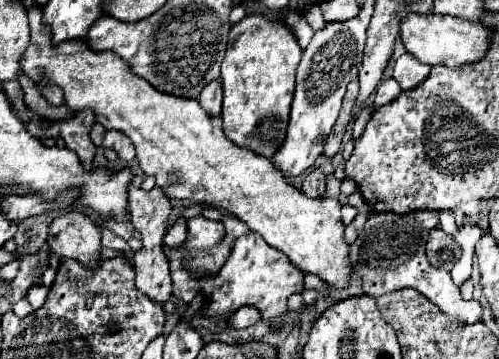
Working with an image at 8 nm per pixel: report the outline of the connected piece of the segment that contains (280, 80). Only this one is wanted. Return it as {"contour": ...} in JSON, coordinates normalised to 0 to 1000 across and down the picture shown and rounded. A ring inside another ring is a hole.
{"contour":[[[491,45],[463,78],[459,134],[443,178],[447,228],[447,368],[475,401],[519,435],[547,440],[571,390],[583,279],[591,256],[591,195],[603,167],[603,134],[587,89],[531,45]]]}

